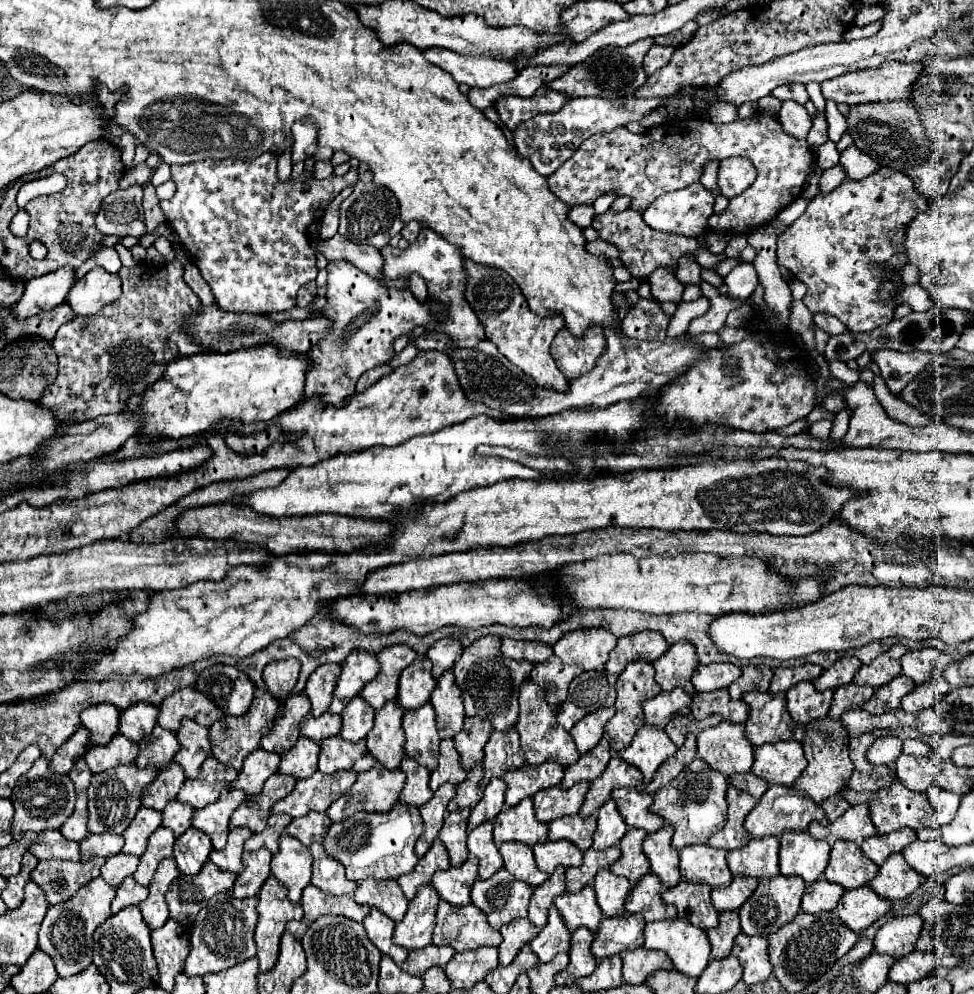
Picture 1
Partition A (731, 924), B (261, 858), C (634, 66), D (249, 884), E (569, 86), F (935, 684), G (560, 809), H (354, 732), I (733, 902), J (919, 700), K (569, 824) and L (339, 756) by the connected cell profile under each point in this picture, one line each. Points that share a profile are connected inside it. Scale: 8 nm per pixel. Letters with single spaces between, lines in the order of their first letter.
A
B D
C E
F J
G
H
I
K
L

